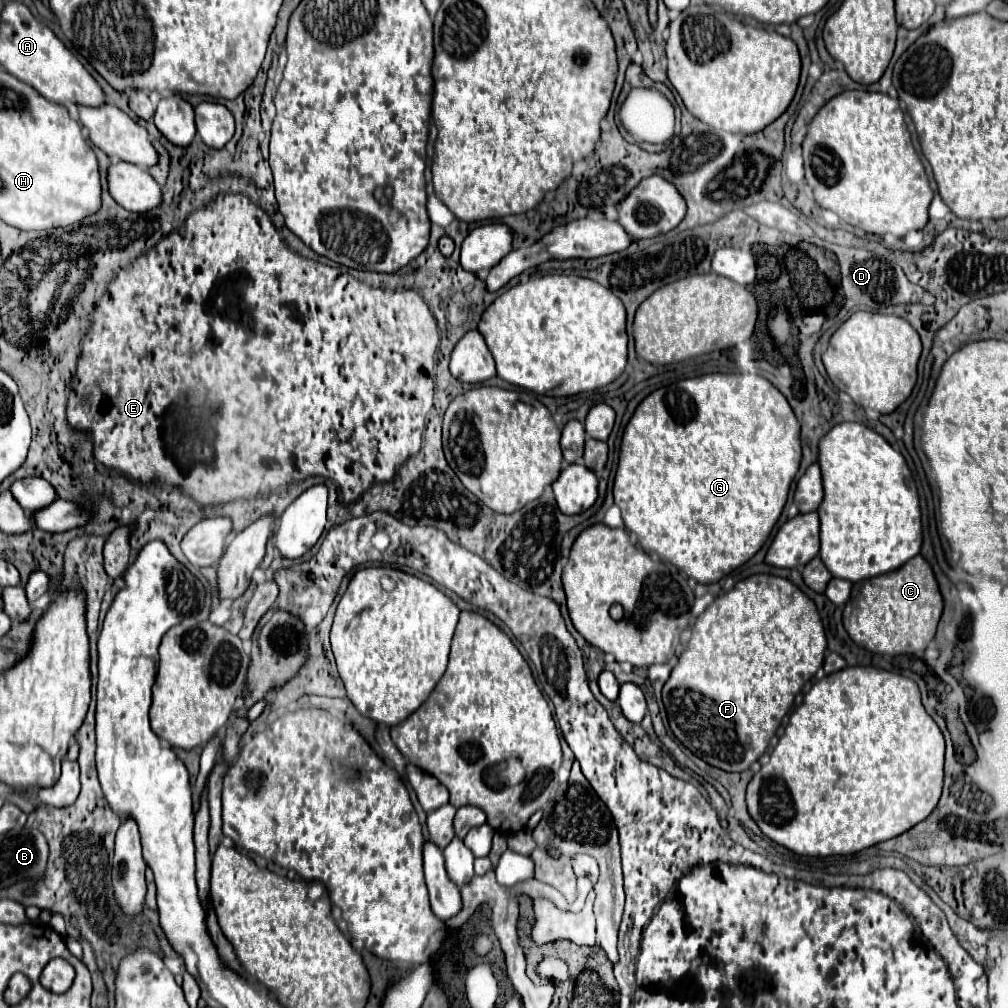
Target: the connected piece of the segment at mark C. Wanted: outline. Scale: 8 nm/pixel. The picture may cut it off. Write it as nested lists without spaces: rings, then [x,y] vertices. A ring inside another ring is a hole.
[[[915,556],[893,572],[853,584],[851,598],[843,608],[843,626],[851,640],[869,652],[915,654],[923,652],[933,640],[941,610],[943,598],[933,570],[923,556]]]

